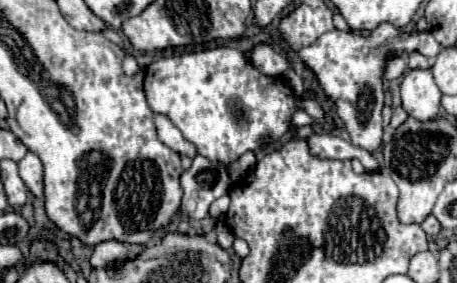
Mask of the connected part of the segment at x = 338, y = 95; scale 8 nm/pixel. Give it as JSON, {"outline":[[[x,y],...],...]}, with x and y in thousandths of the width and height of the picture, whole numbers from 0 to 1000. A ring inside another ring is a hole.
{"outline":[[[834,81],[825,102],[812,110],[807,131],[768,110],[742,110],[742,102],[707,117],[685,159],[659,173],[654,201],[689,258],[711,336],[733,357],[737,399],[768,477],[768,505],[803,534],[821,534],[834,512],[834,477],[838,477],[834,385],[838,385],[842,230],[856,201],[895,194],[904,180],[917,180],[930,201],[956,201],[965,159],[952,145],[952,131],[939,110],[882,117],[864,88]]]}

